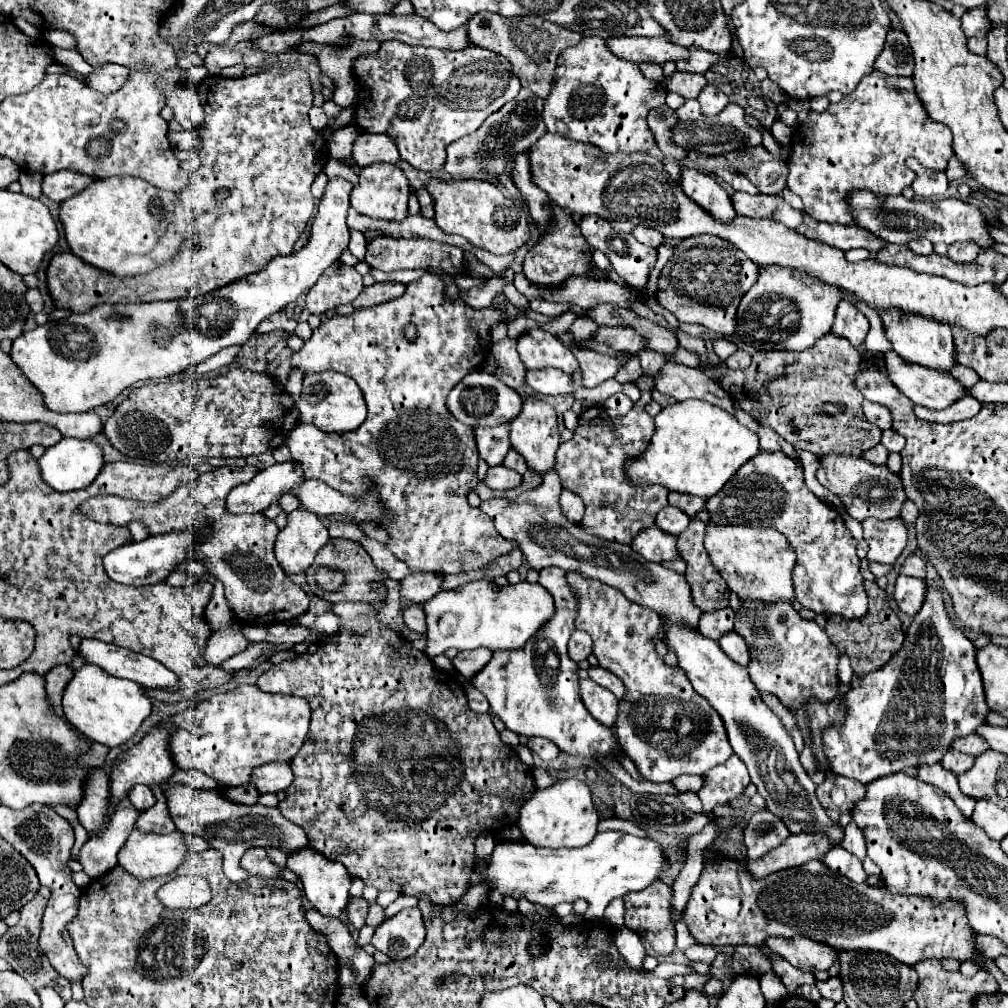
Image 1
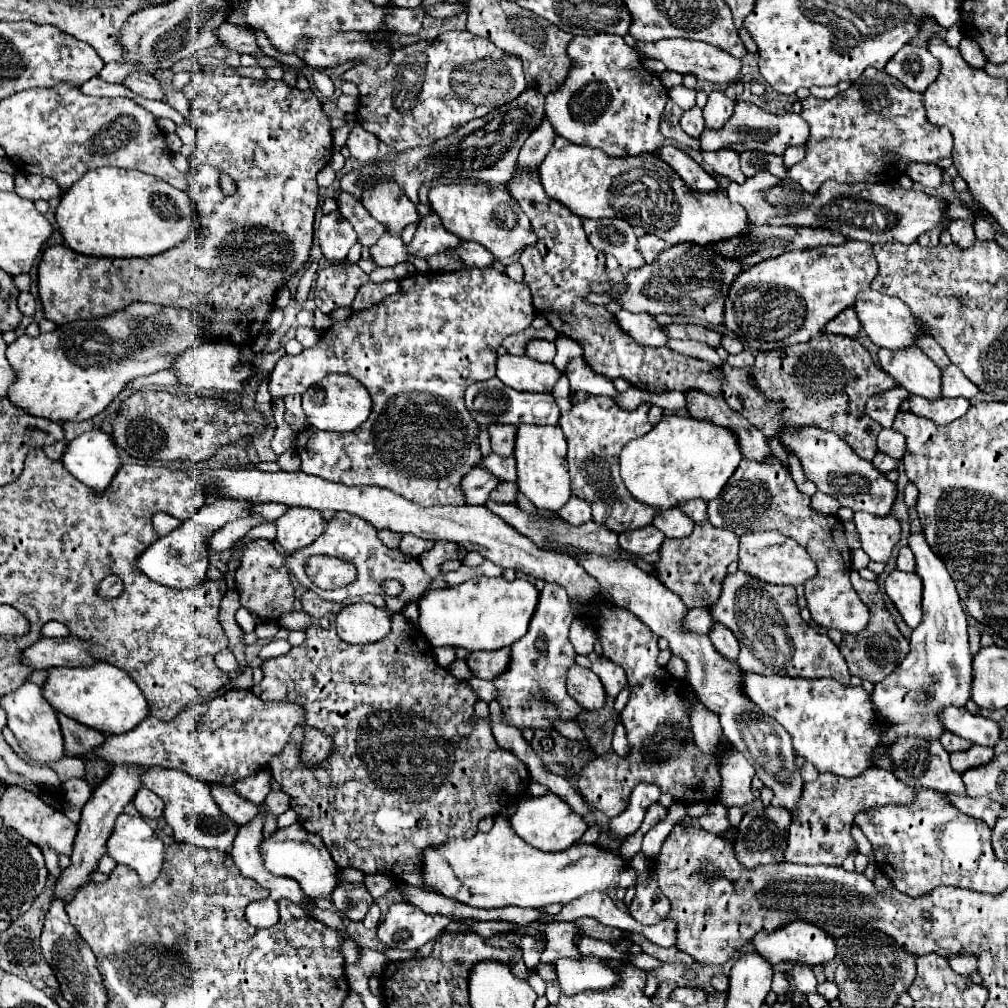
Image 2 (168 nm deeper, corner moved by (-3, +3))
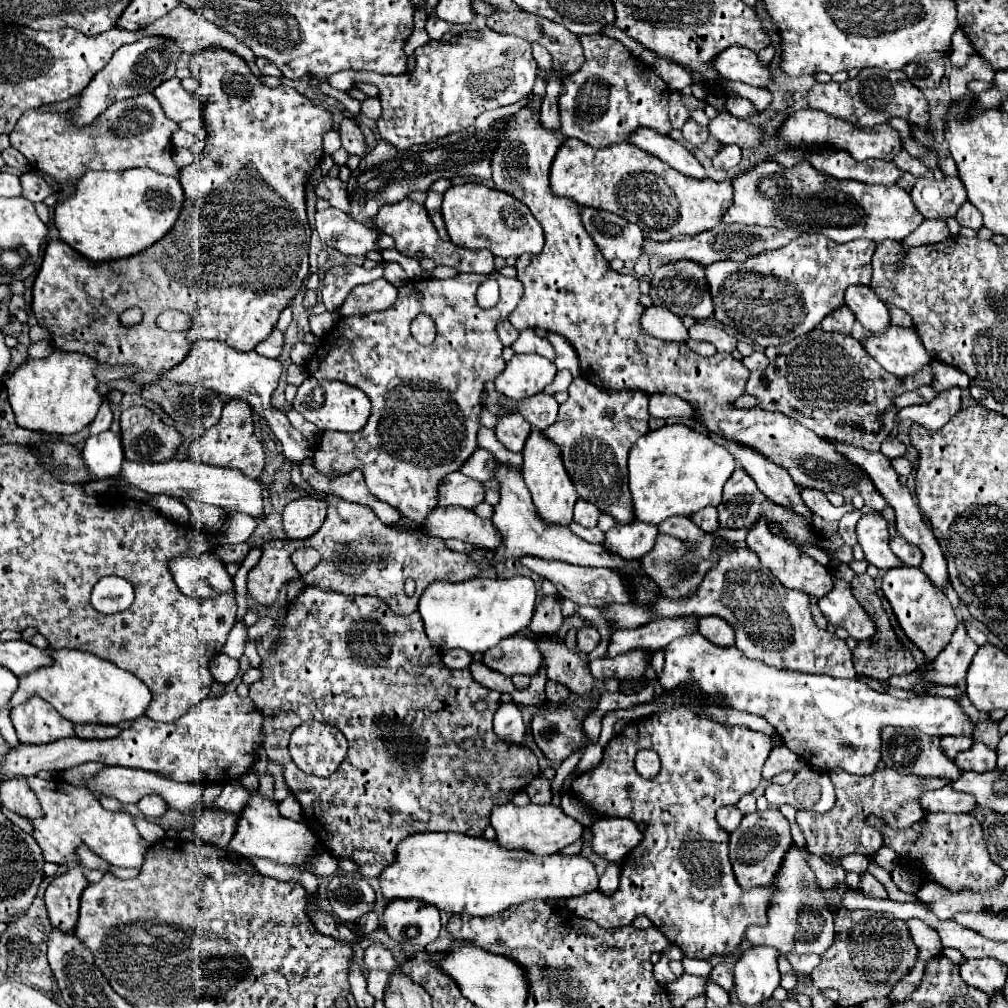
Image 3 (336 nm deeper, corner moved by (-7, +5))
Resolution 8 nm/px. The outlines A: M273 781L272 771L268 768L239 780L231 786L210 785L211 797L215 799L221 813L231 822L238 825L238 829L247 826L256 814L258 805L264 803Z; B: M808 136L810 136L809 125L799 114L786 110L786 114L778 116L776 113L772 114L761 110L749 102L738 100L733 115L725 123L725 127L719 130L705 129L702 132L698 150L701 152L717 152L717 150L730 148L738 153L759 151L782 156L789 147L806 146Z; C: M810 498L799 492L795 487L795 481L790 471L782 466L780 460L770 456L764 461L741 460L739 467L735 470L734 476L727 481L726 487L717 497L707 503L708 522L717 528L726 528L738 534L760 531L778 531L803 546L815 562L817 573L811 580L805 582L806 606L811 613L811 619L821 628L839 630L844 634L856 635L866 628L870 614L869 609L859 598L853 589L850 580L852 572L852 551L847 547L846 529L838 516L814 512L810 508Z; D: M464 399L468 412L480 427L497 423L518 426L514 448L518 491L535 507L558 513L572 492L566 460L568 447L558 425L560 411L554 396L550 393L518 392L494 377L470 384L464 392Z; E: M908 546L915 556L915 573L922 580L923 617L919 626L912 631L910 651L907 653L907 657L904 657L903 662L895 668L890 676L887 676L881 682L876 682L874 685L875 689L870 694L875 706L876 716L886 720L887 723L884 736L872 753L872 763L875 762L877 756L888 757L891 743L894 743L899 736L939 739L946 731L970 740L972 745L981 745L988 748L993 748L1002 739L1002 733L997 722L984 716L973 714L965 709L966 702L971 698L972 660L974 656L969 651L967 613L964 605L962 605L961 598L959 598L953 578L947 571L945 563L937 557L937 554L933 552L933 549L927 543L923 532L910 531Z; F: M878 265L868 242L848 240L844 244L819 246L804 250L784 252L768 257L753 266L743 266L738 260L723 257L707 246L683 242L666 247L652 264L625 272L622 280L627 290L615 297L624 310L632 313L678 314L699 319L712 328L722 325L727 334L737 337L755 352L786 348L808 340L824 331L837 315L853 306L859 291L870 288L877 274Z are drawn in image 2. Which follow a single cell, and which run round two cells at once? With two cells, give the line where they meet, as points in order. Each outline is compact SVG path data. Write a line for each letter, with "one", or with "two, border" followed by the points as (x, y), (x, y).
A: two, border (233, 788), (245, 799), (257, 805)
B: one
C: one
D: two, border (517, 425), (521, 423), (557, 425)
E: two, border (964, 707), (945, 706), (937, 714), (938, 722), (944, 730)
F: two, border (746, 267), (729, 285), (722, 310), (722, 324)

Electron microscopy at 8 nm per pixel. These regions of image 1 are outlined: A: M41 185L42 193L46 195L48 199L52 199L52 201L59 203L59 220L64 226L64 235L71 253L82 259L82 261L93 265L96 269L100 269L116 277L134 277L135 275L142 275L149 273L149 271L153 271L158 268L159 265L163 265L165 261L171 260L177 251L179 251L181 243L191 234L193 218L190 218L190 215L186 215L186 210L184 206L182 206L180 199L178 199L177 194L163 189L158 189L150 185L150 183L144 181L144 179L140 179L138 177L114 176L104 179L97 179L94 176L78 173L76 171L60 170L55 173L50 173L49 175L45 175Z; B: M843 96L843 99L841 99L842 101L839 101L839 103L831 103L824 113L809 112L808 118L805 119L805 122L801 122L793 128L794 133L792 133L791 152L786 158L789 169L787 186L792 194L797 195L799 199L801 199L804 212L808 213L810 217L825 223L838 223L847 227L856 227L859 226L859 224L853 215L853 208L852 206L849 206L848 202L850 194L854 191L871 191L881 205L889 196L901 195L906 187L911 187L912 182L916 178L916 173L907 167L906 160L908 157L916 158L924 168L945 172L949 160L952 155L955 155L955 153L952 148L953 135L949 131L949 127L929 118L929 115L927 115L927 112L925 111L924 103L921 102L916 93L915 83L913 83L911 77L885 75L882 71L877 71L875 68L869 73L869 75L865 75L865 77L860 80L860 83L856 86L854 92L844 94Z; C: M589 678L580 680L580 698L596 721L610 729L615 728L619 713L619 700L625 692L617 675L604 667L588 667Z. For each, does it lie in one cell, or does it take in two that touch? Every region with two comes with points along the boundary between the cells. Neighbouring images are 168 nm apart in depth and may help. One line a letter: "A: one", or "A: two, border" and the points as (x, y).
A: two, border (98, 179), (90, 182), (82, 190), (59, 203)
B: one
C: two, border (589, 678), (607, 688), (618, 700)

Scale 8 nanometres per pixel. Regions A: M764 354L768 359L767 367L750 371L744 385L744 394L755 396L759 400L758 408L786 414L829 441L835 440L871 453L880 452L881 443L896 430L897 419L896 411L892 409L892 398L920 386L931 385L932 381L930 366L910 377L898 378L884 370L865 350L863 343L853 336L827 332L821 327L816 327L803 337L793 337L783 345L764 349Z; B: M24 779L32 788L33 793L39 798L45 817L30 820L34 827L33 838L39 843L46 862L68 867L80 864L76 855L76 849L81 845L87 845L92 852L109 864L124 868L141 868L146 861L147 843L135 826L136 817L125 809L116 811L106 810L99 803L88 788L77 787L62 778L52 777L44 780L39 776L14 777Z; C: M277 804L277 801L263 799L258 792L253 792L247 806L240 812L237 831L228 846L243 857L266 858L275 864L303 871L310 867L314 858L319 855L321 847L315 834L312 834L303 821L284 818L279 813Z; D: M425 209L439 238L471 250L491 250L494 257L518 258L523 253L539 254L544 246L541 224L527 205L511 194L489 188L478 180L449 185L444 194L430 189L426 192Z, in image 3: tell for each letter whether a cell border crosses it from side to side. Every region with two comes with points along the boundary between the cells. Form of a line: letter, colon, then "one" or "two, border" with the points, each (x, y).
A: one
B: one
C: one
D: two, border (443, 194), (440, 213), (450, 240)

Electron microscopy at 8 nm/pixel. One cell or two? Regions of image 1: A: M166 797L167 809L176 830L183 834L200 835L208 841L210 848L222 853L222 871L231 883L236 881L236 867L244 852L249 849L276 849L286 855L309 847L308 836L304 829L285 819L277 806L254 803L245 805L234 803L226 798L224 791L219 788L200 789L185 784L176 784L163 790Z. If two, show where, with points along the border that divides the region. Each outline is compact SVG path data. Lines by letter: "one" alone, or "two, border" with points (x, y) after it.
A: one

